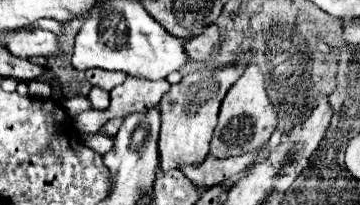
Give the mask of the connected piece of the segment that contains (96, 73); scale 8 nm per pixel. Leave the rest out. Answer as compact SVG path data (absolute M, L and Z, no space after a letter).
M87 69L85 71L85 77L91 85L95 87L101 87L105 91L111 91L113 87L117 87L119 83L125 81L125 73L121 71L105 71L105 69Z

